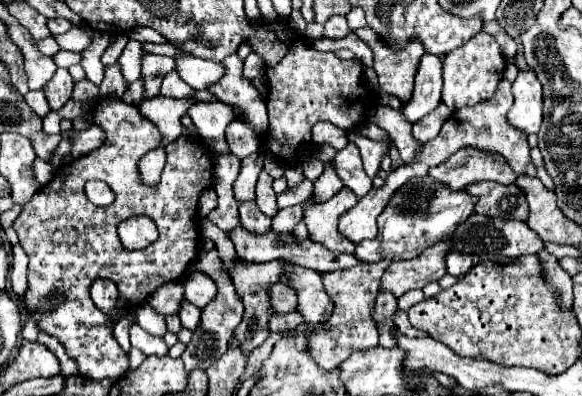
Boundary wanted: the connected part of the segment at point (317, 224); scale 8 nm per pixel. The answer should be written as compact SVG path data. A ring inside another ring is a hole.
M342 188L328 202L304 204L304 222L308 226L308 232L304 228L304 222L300 222L292 234L296 236L296 240L306 240L310 234L312 242L326 246L332 252L350 252L352 254L356 246L338 232L338 218L342 216L342 212L350 210L356 202L358 202L358 198L354 196L354 192L348 188Z

